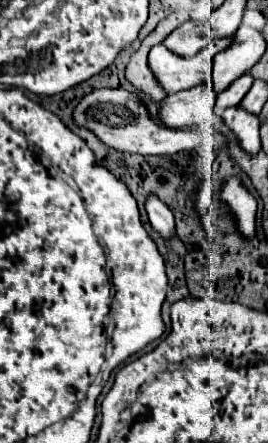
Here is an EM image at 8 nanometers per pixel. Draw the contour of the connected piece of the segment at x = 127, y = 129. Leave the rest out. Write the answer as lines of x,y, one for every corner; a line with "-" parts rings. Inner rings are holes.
96,89
86,95
72,111
72,119
78,127
92,131
104,145
122,153
140,155
174,155
184,149
194,149
202,143
202,135
188,129
170,129
156,123
138,101
138,97
124,89

